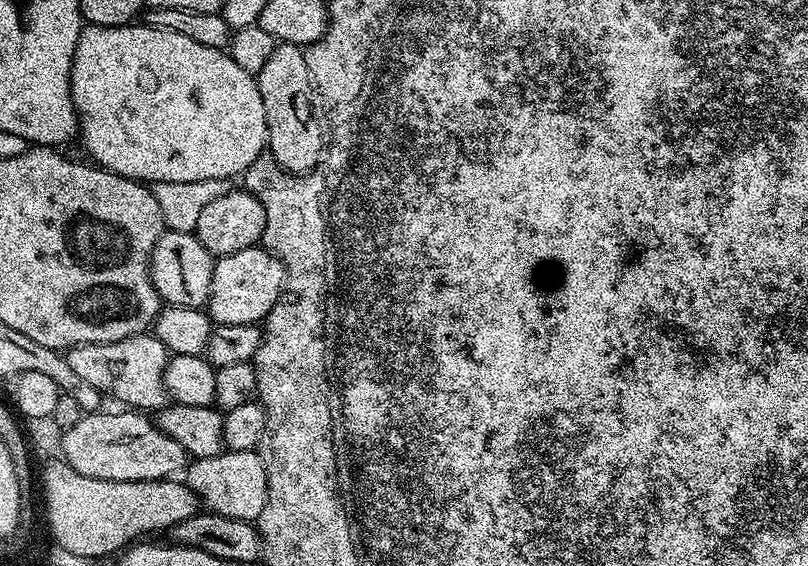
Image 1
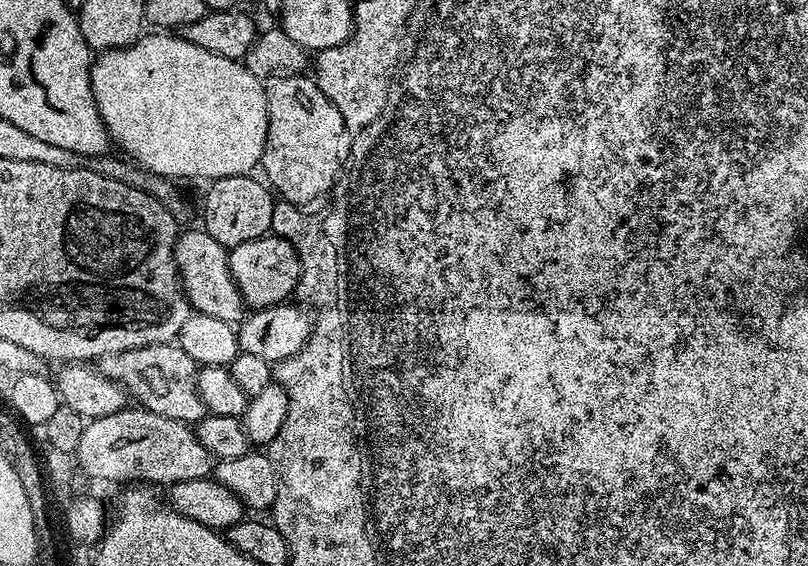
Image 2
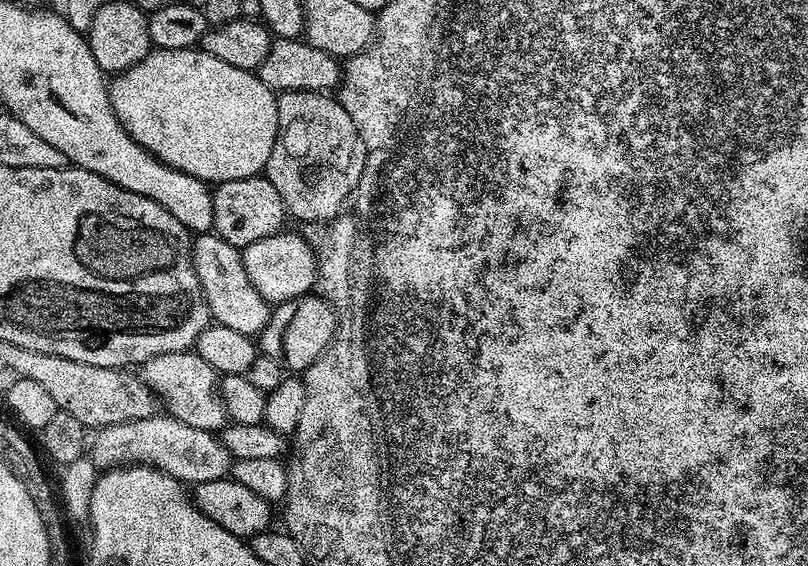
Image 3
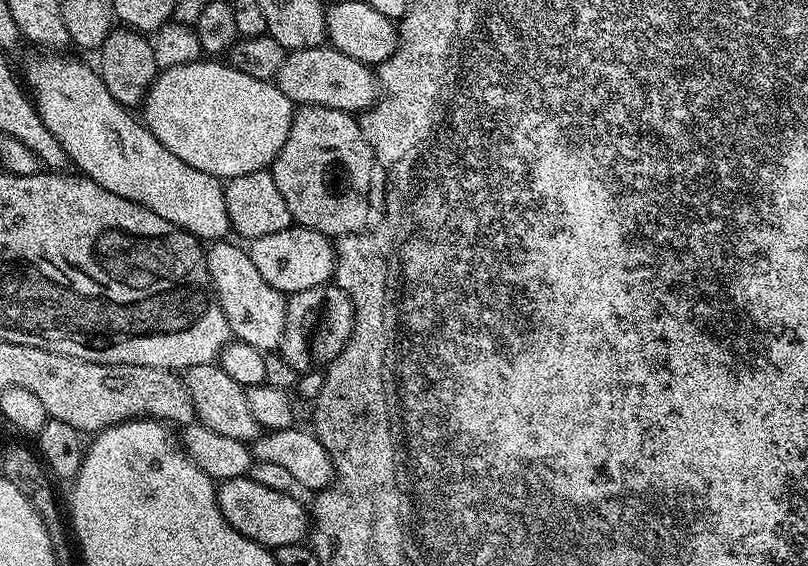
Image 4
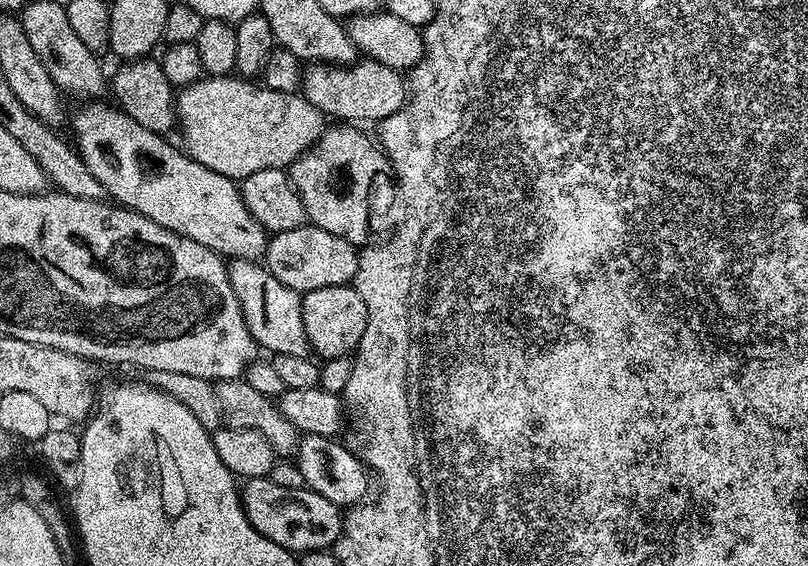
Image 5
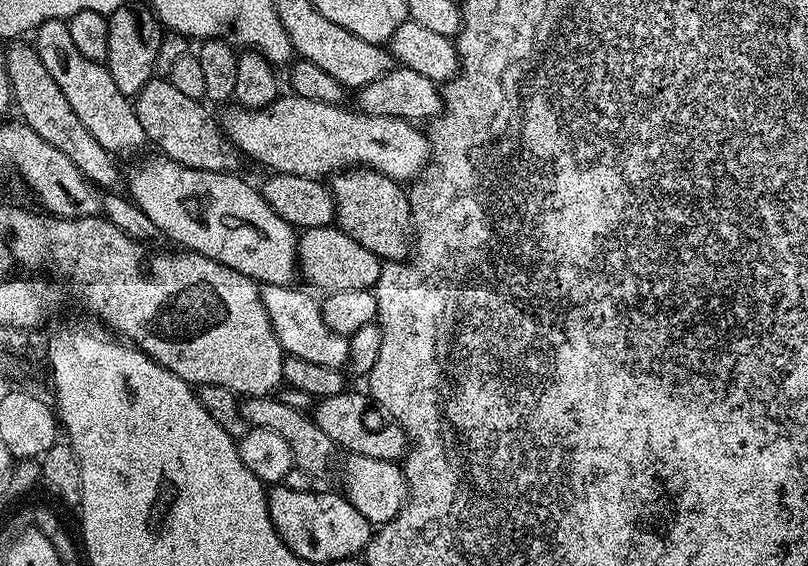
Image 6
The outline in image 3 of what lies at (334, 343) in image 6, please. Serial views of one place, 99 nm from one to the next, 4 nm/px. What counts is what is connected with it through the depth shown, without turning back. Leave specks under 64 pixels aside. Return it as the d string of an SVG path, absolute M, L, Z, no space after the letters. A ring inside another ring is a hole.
M200 234L195 237L192 246L192 265L208 300L211 319L222 326L230 326L230 330L238 330L238 334L259 337L268 321L270 305L262 298L262 294L258 294L258 290L254 290L254 282L246 278L241 249L230 246L230 242L221 236Z

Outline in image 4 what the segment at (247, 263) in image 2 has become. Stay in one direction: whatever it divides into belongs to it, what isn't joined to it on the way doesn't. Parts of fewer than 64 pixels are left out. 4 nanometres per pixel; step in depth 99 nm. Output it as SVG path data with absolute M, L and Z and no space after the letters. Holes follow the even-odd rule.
M299 226L278 230L278 234L266 234L251 241L247 254L254 266L258 266L258 274L262 274L274 290L285 294L321 287L333 279L336 270L333 241L321 232Z

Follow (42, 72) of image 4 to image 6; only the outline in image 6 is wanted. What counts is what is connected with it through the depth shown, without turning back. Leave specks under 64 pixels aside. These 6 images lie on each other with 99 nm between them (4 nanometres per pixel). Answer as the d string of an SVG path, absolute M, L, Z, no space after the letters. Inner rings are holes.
M155 154L156 156L148 156L145 158L141 164L136 164L133 166L129 172L126 172L126 188L128 184L128 190L126 190L127 195L133 200L134 203L137 204L142 210L146 210L147 216L154 221L154 226L158 226L158 230L162 230L162 234L164 235L164 240L170 242L173 240L173 245L179 246L181 249L187 250L189 252L197 252L198 254L202 254L206 258L214 258L214 262L222 262L222 266L230 266L230 270L238 270L238 274L246 274L246 278L250 278L251 280L255 280L257 284L263 286L266 284L273 284L274 286L289 286L293 283L292 279L297 279L298 276L298 265L296 263L296 241L298 239L298 232L297 229L293 228L291 224L286 223L282 218L278 218L278 214L274 214L274 210L270 210L270 206L267 202L264 201L263 195L259 191L256 192L254 189L251 188L250 185L247 184L246 181L240 177L240 174L233 174L230 172L211 172L210 170L194 170L190 166L182 166L178 162L174 162L170 157L163 155L163 154Z

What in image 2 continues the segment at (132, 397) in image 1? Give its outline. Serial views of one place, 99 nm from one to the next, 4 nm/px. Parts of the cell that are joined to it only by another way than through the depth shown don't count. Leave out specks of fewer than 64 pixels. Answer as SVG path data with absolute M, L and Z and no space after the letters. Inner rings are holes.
M179 343L155 344L154 346L142 346L134 350L122 350L114 354L106 354L100 357L98 370L106 378L121 384L124 391L139 407L154 414L162 414L162 418L170 418L189 426L195 426L206 415L204 403L196 389L198 365L190 358L190 354L186 354L186 350L180 348Z

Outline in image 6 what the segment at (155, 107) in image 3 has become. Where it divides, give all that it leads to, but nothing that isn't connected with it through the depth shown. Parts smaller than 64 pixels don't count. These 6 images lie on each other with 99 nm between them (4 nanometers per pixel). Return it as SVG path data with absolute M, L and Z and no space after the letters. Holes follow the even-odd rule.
M281 94L274 103L267 104L265 108L232 106L224 116L224 124L222 120L222 131L247 159L249 156L250 159L265 164L272 168L268 170L273 173L328 178L341 170L359 166L372 168L397 182L411 182L428 167L428 138L421 129L420 132L416 129L419 127L413 121L403 120L401 116L368 116L365 112L349 108L339 104L310 102L310 98L295 94Z

